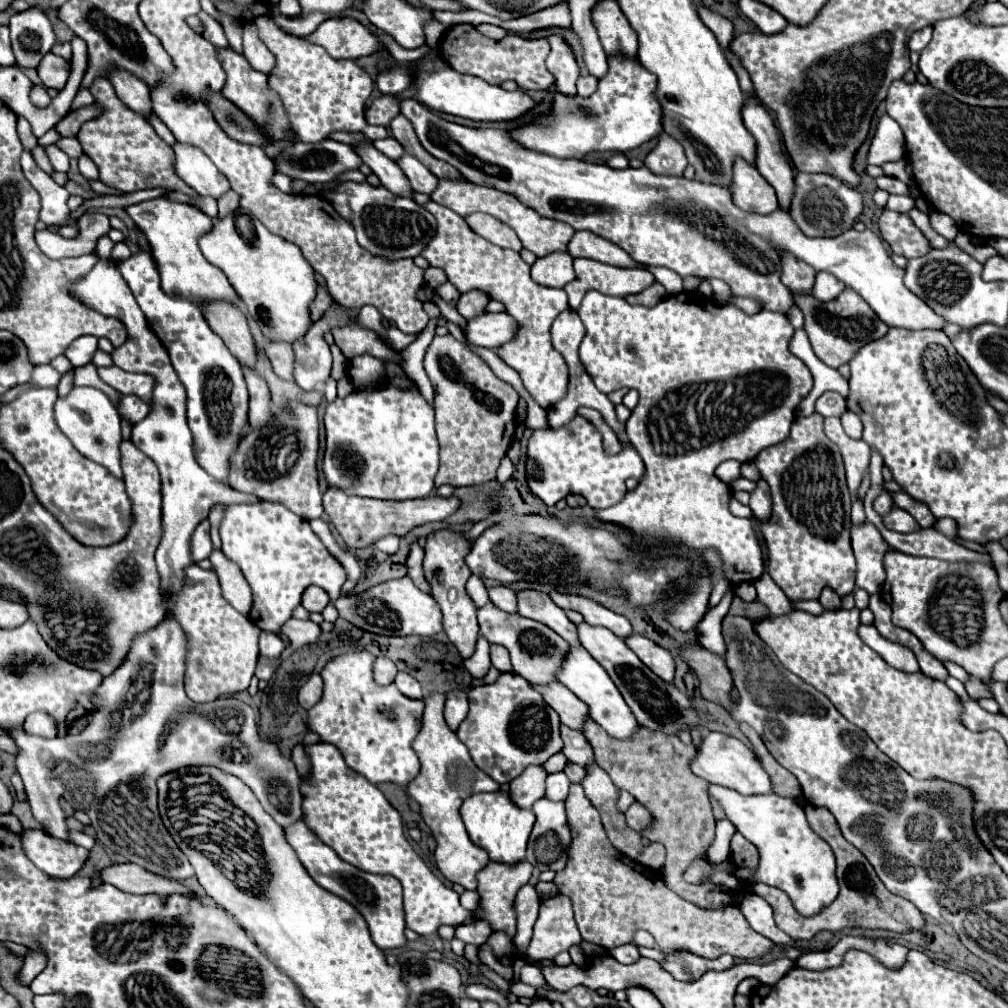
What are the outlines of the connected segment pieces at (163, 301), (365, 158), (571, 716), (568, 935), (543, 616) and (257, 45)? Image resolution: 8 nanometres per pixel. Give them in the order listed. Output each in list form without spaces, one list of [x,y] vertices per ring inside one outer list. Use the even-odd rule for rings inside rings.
[[[138,251],[136,255],[118,261],[116,267],[144,311],[150,327],[166,347],[174,369],[188,391],[188,425],[196,441],[196,457],[208,473],[224,483],[228,475],[228,459],[236,451],[242,427],[248,419],[248,389],[240,363],[232,357],[224,341],[208,327],[202,311],[196,309],[192,301],[184,301],[184,297],[168,297],[168,293],[160,289],[160,277],[152,253]]]
[[[372,143],[352,145],[352,147],[360,155],[362,163],[366,163],[372,169],[372,173],[378,175],[378,179],[382,181],[384,187],[388,187],[392,193],[396,193],[400,197],[410,197],[412,195],[412,187],[410,187],[408,179],[404,177],[404,173],[400,171],[400,167],[392,159],[384,157]]]
[[[552,681],[548,685],[532,685],[532,687],[540,691],[544,701],[558,713],[562,725],[568,725],[570,729],[582,729],[588,717],[588,707],[582,701],[578,701],[578,697],[572,691],[568,691],[558,681]]]
[[[564,895],[542,901],[540,917],[534,925],[534,935],[528,945],[528,957],[552,959],[572,945],[580,945],[582,937],[572,917],[572,903]]]
[[[522,589],[516,593],[516,597],[518,597],[520,615],[548,625],[570,645],[574,645],[574,647],[580,645],[580,641],[576,637],[576,625],[566,617],[566,613],[546,593],[534,591],[534,589]]]
[[[246,25],[246,27],[244,27],[244,57],[248,59],[248,63],[250,63],[256,71],[260,71],[260,73],[264,73],[264,75],[272,73],[272,69],[274,69],[276,59],[274,59],[272,53],[266,49],[266,45],[260,41],[256,25]]]

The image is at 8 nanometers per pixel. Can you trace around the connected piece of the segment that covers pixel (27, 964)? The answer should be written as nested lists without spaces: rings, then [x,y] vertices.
[[[28,951],[28,953],[26,953],[26,959],[24,959],[24,965],[22,965],[22,969],[18,971],[18,975],[16,975],[18,983],[28,987],[28,985],[32,983],[32,979],[34,979],[38,973],[44,971],[44,967],[46,967],[46,957],[44,957],[42,953]]]

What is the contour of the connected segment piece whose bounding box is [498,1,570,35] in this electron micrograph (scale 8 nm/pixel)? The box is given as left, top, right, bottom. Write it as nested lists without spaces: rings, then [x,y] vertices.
[[[568,1],[542,9],[538,13],[520,17],[520,19],[512,19],[512,21],[500,21],[500,27],[504,27],[508,33],[530,33],[530,31],[538,31],[538,29],[550,29],[550,27],[558,27],[558,29],[570,29],[570,9],[568,9]]]

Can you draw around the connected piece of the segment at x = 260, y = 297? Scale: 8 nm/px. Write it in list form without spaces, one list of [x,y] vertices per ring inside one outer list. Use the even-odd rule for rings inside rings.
[[[234,213],[216,217],[212,229],[198,241],[204,257],[226,273],[228,281],[246,303],[248,313],[258,321],[262,333],[270,341],[294,343],[302,339],[312,323],[308,305],[312,297],[316,297],[318,283],[314,279],[314,269],[294,243],[270,233],[258,219],[254,219],[254,241],[242,239],[234,221]]]

